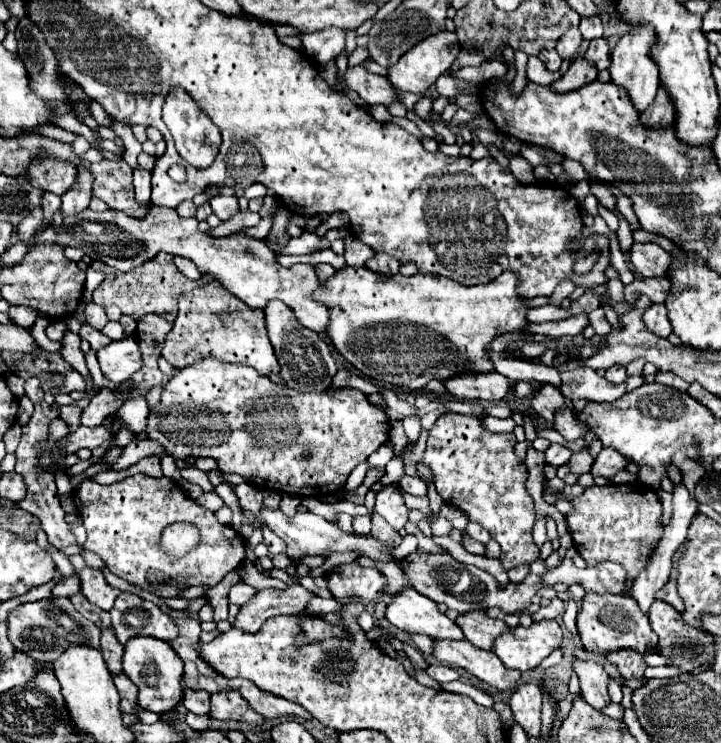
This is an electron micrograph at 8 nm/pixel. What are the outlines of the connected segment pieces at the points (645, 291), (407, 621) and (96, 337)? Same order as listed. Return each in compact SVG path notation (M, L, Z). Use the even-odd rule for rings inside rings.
M645 279L645 281L633 281L625 287L625 299L635 303L635 291L641 295L647 295L653 303L665 303L667 293L671 291L671 281L667 279Z
M405 587L389 601L385 619L407 633L423 633L431 639L463 639L461 629L437 609L437 603L411 587Z
M87 323L81 327L81 337L85 337L85 339L91 343L91 349L95 349L95 351L113 341L113 339L109 339L107 335L103 335L101 331L91 329L91 325L87 325Z

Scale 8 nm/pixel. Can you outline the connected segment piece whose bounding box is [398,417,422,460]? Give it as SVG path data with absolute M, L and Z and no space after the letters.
M406 417L402 421L406 436L407 436L407 444L402 450L402 453L398 456L401 460L403 460L403 456L408 449L408 446L412 442L416 442L419 438L419 433L422 429L420 418L419 417Z

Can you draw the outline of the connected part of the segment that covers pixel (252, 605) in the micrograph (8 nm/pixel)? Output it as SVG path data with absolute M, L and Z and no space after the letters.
M289 585L289 589L285 589L285 591L277 591L277 589L257 591L255 597L251 597L241 607L233 627L241 629L245 633L257 633L261 629L261 625L271 617L303 613L303 609L311 597L313 597L313 593L307 591L303 585Z

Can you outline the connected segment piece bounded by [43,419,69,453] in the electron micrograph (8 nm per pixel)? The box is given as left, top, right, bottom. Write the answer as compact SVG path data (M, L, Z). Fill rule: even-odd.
M59 419L59 421L53 421L51 423L51 439L43 445L43 451L47 453L47 449L51 447L51 443L55 443L59 437L65 437L69 433L69 425L63 421L63 419Z

